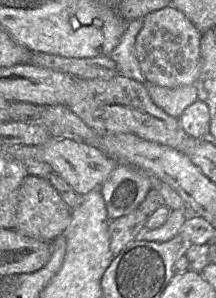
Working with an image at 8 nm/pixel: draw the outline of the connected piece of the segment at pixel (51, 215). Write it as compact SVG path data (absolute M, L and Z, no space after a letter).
M27 175L19 189L16 229L20 233L51 242L61 235L71 222L71 209L57 190L43 177Z

